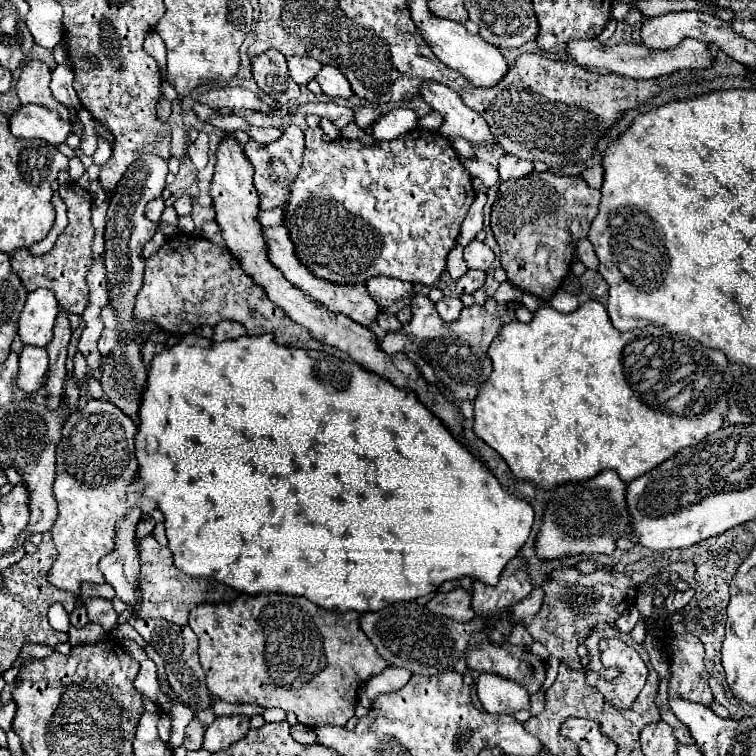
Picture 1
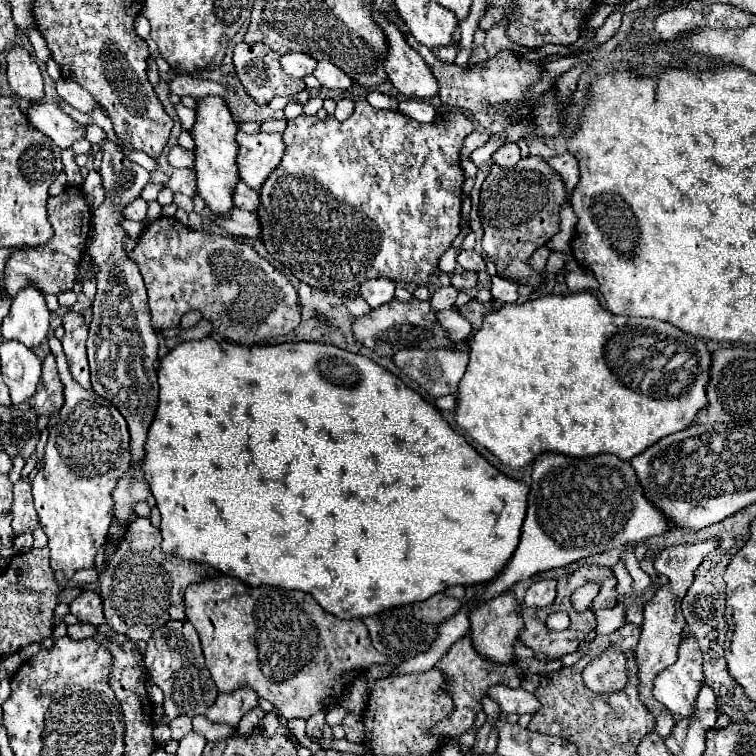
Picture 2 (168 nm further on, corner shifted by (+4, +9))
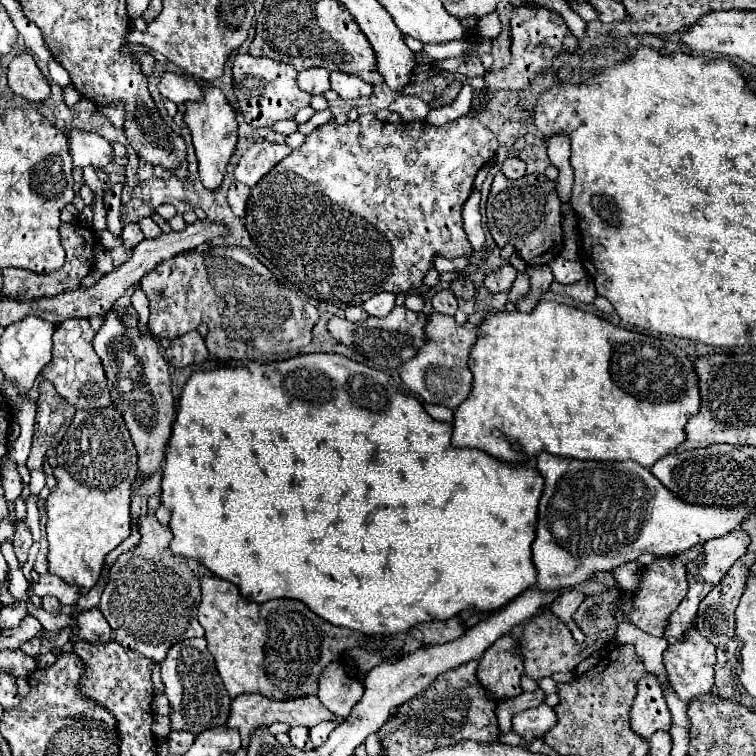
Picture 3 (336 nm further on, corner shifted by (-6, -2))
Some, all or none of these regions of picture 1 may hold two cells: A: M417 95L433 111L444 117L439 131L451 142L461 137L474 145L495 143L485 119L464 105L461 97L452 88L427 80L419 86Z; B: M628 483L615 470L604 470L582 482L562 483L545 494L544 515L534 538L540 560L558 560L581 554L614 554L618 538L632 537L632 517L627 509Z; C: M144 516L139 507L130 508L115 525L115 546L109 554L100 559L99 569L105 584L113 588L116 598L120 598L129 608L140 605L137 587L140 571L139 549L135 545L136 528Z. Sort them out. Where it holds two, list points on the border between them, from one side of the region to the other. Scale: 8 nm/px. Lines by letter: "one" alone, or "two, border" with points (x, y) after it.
A: one
B: one
C: one

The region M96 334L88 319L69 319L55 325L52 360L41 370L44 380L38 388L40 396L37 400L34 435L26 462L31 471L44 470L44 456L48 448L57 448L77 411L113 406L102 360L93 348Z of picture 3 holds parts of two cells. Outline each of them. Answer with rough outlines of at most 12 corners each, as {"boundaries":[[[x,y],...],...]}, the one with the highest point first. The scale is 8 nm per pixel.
{"boundaries":[[[88,319],[55,325],[41,370],[76,411],[113,406],[97,331]],[[51,382],[38,391],[34,435],[26,462],[44,470],[77,412]]]}

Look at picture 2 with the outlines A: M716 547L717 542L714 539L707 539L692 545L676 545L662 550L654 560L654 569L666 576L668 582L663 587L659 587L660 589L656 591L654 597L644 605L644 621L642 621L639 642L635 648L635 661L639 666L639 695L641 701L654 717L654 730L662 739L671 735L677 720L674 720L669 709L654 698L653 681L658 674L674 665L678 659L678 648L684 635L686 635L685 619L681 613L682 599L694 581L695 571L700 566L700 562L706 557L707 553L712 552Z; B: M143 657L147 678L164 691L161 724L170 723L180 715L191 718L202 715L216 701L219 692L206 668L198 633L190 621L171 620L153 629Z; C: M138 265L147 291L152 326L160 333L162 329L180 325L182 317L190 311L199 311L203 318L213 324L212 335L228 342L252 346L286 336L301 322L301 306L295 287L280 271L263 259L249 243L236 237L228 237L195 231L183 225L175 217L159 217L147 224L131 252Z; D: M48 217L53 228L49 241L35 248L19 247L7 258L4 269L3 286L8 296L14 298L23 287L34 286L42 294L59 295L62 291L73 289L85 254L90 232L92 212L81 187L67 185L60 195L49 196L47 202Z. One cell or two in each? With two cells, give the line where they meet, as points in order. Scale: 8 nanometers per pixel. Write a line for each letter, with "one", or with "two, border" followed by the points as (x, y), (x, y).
A: one
B: one
C: one
D: one

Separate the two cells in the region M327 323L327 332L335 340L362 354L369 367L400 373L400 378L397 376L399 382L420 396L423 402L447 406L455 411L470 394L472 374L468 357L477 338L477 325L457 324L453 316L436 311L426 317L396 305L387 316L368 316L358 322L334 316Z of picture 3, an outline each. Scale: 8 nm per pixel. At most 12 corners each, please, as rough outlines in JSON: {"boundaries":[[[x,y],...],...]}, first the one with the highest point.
{"boundaries":[[[394,306],[383,317],[334,316],[327,332],[396,372],[426,342],[422,313]],[[433,311],[397,378],[455,411],[470,394],[477,325]]]}

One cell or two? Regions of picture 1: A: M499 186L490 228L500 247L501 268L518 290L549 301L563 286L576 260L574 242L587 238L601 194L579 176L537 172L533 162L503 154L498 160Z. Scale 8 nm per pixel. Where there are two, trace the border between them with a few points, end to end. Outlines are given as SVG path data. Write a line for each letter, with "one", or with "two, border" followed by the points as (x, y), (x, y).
A: two, border (534, 170), (521, 177), (499, 181)

